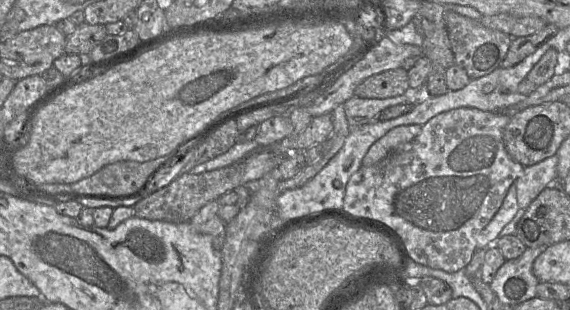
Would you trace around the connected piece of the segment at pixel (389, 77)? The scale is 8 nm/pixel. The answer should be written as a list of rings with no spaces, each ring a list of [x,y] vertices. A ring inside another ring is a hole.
[[[400,67],[368,77],[356,87],[354,96],[366,99],[386,99],[400,96],[408,88],[407,70]]]

